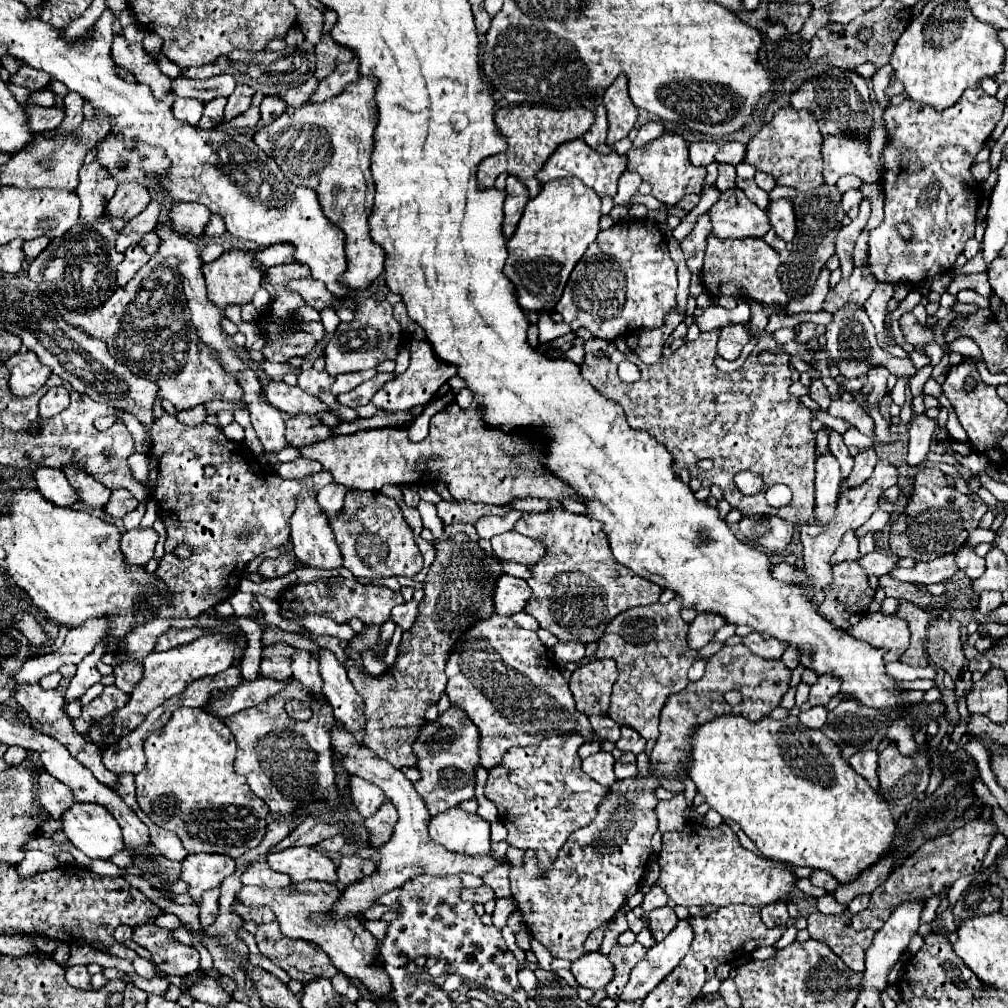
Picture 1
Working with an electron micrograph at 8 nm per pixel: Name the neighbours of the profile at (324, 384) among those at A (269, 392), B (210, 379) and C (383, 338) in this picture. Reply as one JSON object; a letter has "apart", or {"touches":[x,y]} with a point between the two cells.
{"A":{"touches":[313,395]},"B":"apart","C":{"touches":[329,373]}}

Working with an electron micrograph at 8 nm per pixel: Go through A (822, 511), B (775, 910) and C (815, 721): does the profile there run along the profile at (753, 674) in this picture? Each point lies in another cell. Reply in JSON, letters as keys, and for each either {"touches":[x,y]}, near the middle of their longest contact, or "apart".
{"A":"apart","B":"apart","C":"apart"}

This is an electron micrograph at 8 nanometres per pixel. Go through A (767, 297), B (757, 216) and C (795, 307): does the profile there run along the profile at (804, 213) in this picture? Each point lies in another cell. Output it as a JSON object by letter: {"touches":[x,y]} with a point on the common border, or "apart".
{"A":{"touches":[783,289]},"B":"apart","C":{"touches":[812,288]}}

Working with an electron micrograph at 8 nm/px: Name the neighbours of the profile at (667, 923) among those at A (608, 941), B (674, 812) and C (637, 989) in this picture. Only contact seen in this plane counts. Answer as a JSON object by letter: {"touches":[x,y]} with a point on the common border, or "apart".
{"A":"apart","B":"apart","C":{"touches":[669,933]}}

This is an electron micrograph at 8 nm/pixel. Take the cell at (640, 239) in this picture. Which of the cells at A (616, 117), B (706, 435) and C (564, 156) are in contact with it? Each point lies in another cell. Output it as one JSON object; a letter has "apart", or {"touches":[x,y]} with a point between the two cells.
{"A":"apart","B":{"touches":[603,339]},"C":"apart"}

